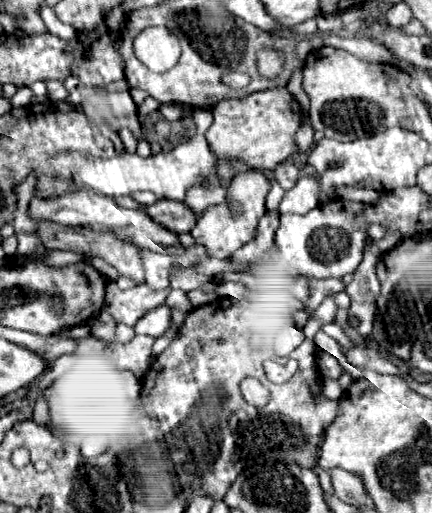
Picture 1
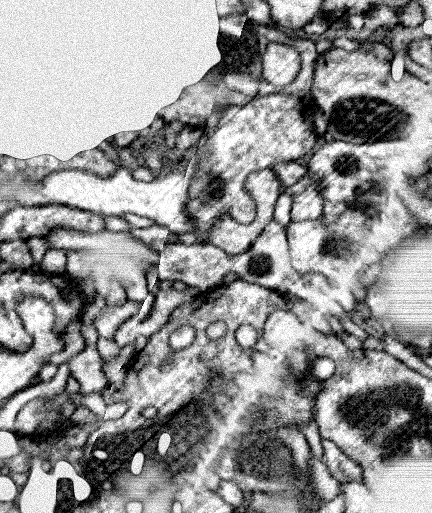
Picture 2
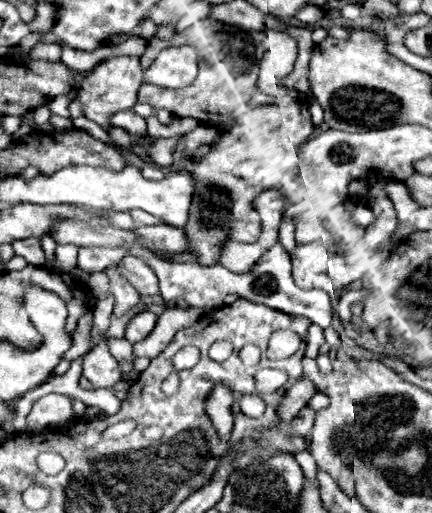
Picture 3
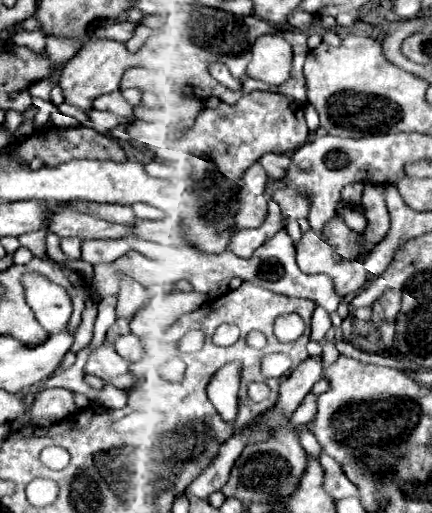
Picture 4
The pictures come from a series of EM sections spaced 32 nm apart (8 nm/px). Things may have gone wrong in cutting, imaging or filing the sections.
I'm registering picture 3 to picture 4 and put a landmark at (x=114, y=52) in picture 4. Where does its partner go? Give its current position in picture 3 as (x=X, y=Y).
(x=129, y=67)

